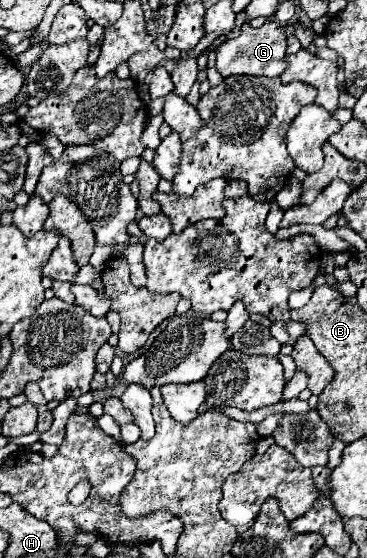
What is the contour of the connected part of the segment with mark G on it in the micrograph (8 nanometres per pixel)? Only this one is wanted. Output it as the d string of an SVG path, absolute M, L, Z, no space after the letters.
M269 20L261 28L253 28L249 22L241 26L241 34L233 40L225 40L223 44L217 46L217 70L223 78L233 76L233 74L249 74L249 76L281 76L287 70L287 60L285 60L285 50L287 50L287 36L283 28Z

